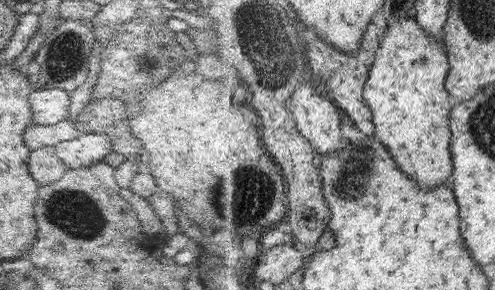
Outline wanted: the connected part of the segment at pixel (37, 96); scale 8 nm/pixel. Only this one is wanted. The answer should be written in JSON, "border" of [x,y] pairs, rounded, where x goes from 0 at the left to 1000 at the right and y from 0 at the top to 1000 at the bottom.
{"border":[[[73,303],[57,338],[65,369],[67,421],[97,431],[137,410],[143,328],[125,307]]]}

